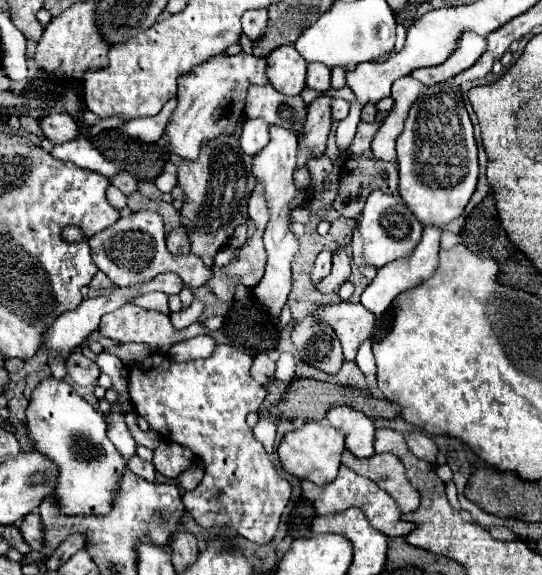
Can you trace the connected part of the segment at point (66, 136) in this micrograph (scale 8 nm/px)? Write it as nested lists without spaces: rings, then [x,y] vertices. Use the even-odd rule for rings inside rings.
[[[62,114],[44,116],[40,120],[40,126],[44,130],[44,136],[50,138],[54,144],[64,144],[82,136],[82,128],[72,116],[62,116]]]

